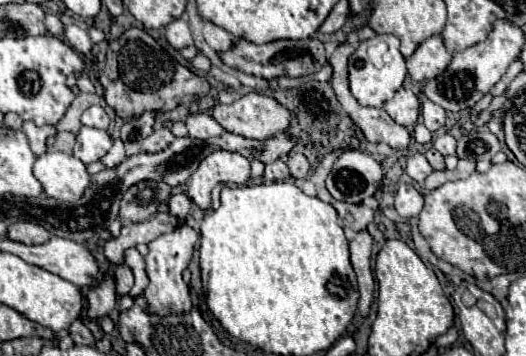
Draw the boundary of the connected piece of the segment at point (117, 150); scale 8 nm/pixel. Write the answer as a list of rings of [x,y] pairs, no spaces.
[[[116,139],[116,141],[114,141],[114,145],[112,145],[112,149],[102,157],[102,163],[104,163],[104,167],[114,169],[114,167],[116,167],[116,165],[120,165],[124,159],[126,159],[124,145],[122,145],[122,141],[120,141],[120,139]]]

